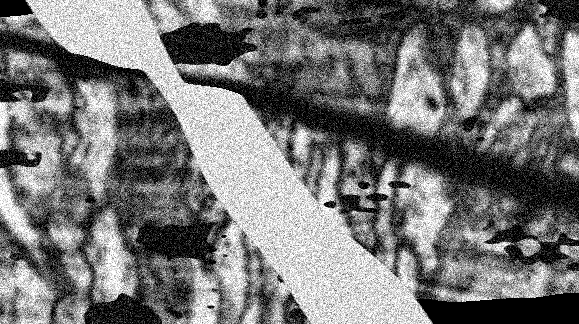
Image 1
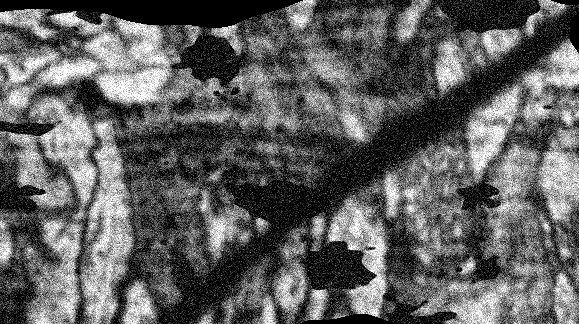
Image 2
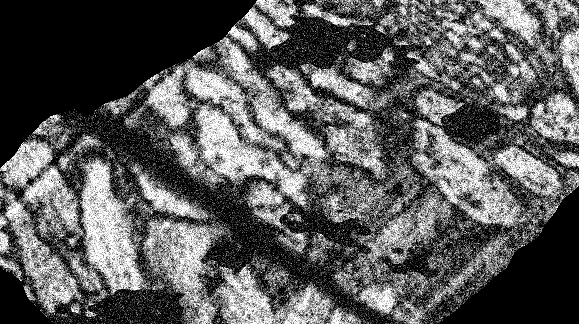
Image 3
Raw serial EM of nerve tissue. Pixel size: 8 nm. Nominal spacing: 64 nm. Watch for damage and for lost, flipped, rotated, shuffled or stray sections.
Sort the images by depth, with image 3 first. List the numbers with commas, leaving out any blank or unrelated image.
3, 1, 2

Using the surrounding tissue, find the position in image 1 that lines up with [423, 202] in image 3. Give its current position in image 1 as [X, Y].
[372, 91]

